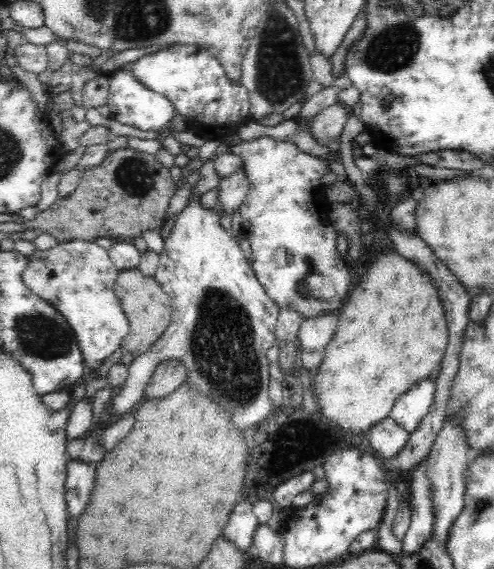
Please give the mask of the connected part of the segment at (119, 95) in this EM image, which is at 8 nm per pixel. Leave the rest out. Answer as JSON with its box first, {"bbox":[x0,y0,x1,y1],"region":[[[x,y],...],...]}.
{"bbox":[106,67,177,131],"region":[[[123,67],[112,70],[107,76],[110,87],[106,104],[110,108],[110,117],[121,124],[135,126],[139,130],[156,131],[166,128],[169,122],[175,118],[177,111],[175,111],[173,103],[167,97],[157,94],[139,83],[132,74],[131,68]]]}

